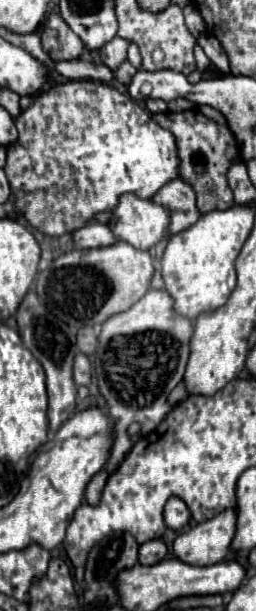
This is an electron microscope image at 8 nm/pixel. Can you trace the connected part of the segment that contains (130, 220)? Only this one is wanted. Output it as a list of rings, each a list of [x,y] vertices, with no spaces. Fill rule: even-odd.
[[[128,193],[122,195],[120,203],[112,209],[112,223],[108,223],[108,227],[116,239],[122,239],[136,249],[152,249],[162,239],[162,235],[168,233],[168,211],[150,199],[140,199]]]

